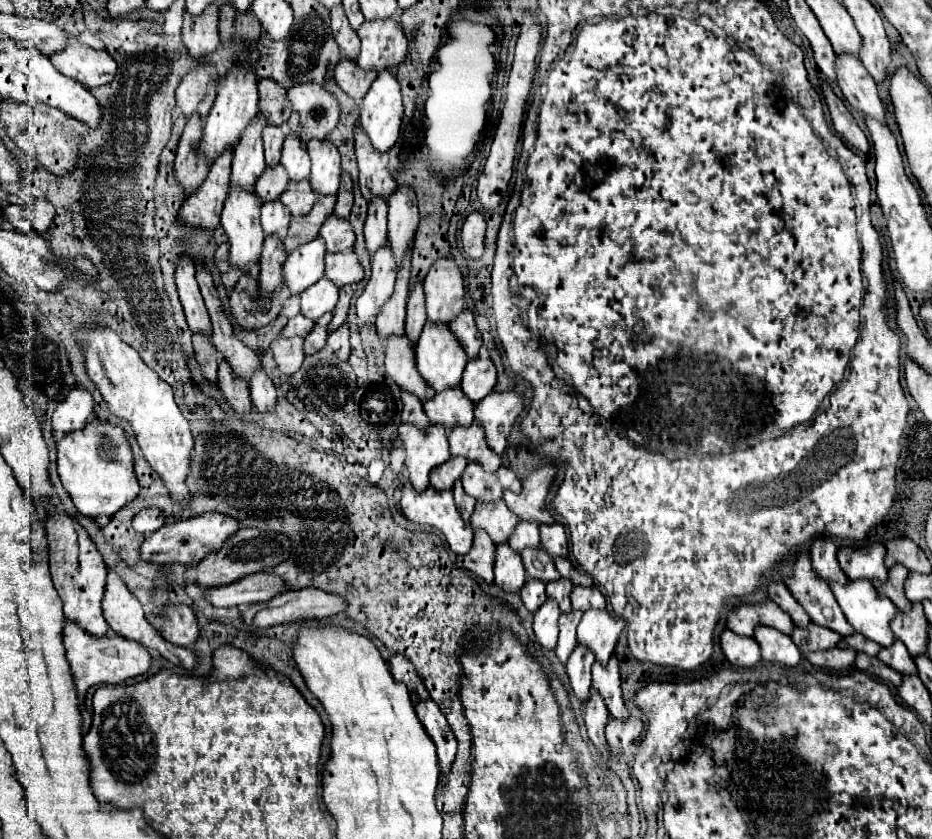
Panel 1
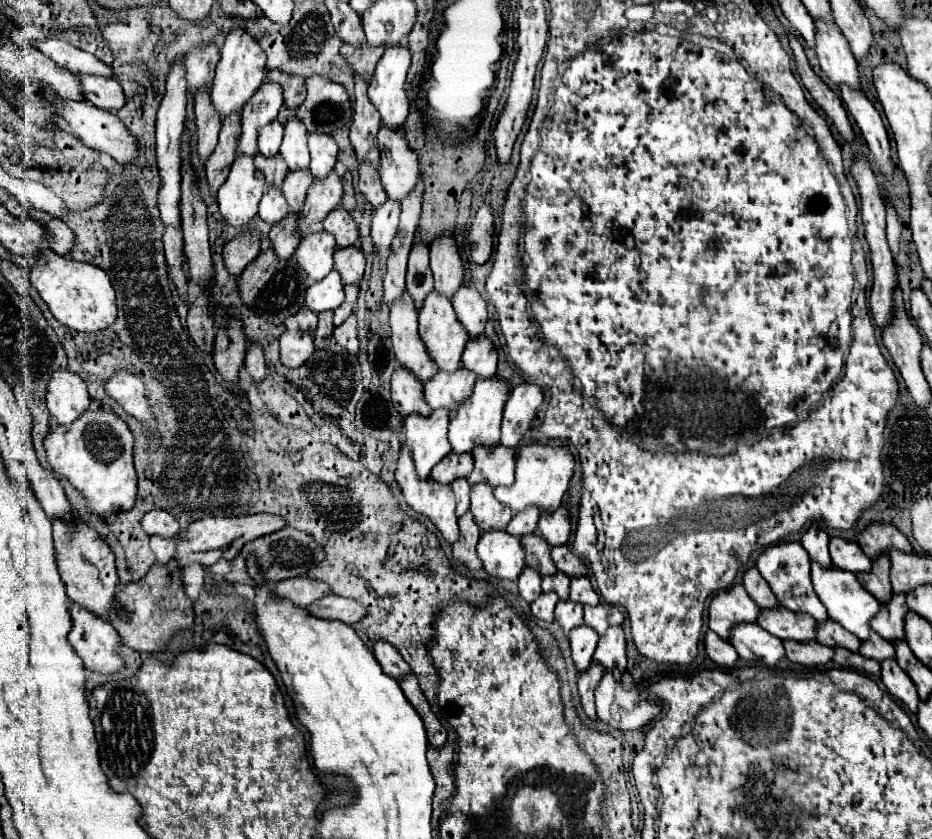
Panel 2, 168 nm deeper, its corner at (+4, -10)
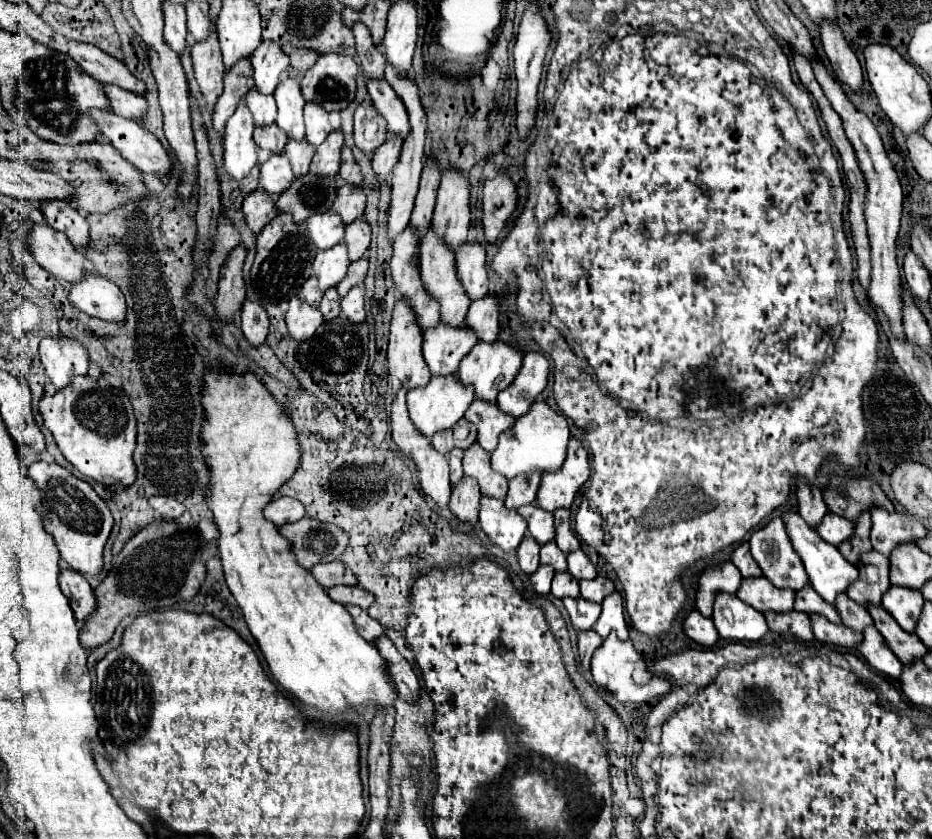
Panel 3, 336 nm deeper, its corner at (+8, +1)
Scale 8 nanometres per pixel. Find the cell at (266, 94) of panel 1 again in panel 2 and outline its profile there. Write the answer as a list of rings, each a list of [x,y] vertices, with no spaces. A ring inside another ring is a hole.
[[[269,70],[267,80],[279,82],[283,86],[283,96],[285,96],[285,106],[287,108],[301,106],[301,102],[305,98],[305,78],[291,76],[287,72],[283,74],[281,70]]]

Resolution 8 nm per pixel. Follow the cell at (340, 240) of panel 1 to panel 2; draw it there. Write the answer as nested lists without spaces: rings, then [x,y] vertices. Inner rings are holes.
[[[335,208],[335,210],[331,210],[331,214],[323,220],[323,228],[325,228],[327,232],[335,234],[339,248],[351,246],[351,244],[355,244],[357,238],[359,238],[359,228],[357,228],[351,212],[345,210],[345,208]]]

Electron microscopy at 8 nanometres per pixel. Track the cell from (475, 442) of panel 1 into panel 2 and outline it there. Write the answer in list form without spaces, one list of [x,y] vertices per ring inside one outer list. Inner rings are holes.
[[[491,376],[491,378],[477,378],[473,386],[473,394],[463,402],[463,406],[457,408],[455,416],[449,424],[449,442],[453,446],[453,452],[473,452],[475,446],[495,446],[499,442],[501,434],[501,412],[511,394],[511,384]]]

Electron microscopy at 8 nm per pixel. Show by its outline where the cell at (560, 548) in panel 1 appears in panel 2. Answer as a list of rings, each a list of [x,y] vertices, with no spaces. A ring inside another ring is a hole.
[[[563,502],[555,512],[543,512],[541,518],[539,518],[537,532],[539,532],[551,546],[567,544],[569,534],[571,534],[571,516],[569,516],[567,502]]]

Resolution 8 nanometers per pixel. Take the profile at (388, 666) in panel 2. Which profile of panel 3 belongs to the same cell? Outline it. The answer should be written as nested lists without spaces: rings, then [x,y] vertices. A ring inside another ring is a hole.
[[[349,607],[349,613],[351,613],[351,617],[353,617],[355,625],[357,625],[359,635],[361,635],[363,639],[367,639],[369,643],[375,643],[375,639],[379,639],[379,637],[385,635],[383,627],[381,627],[375,619],[371,619],[371,617],[367,615],[367,611],[363,611],[363,609],[359,609],[359,607]]]

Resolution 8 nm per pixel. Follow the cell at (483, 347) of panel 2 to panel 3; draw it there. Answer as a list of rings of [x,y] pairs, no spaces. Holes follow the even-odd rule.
[[[493,295],[473,301],[465,319],[465,327],[471,329],[479,341],[495,343],[499,333],[499,301]]]

